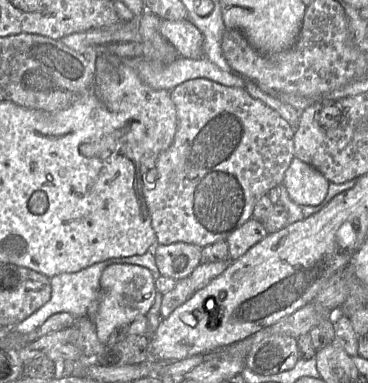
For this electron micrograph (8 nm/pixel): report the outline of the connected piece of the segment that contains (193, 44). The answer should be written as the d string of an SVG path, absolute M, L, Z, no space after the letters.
M162 19L160 33L175 47L180 57L191 59L204 57L204 37L189 19L181 21Z

